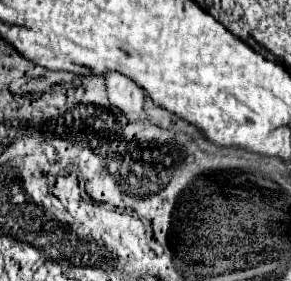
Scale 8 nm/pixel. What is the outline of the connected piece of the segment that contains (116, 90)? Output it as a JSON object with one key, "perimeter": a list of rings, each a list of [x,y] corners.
{"perimeter":[[[106,73],[104,77],[110,105],[120,109],[130,123],[140,121],[144,117],[144,91],[120,73]]]}

